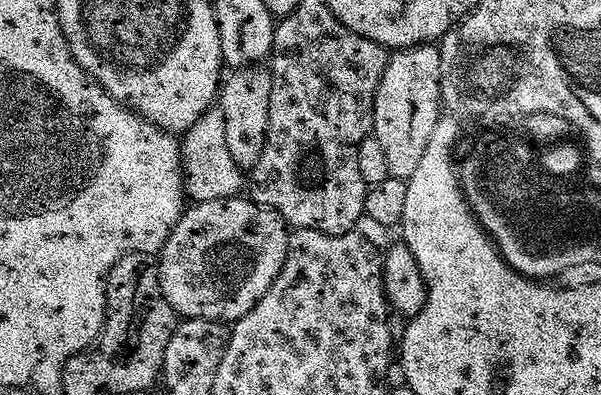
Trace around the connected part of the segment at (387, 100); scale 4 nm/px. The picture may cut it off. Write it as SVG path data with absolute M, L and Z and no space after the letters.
M432 42L394 50L383 69L373 106L372 138L377 138L381 159L390 176L408 181L423 158L423 149L443 114L441 104L441 62Z

